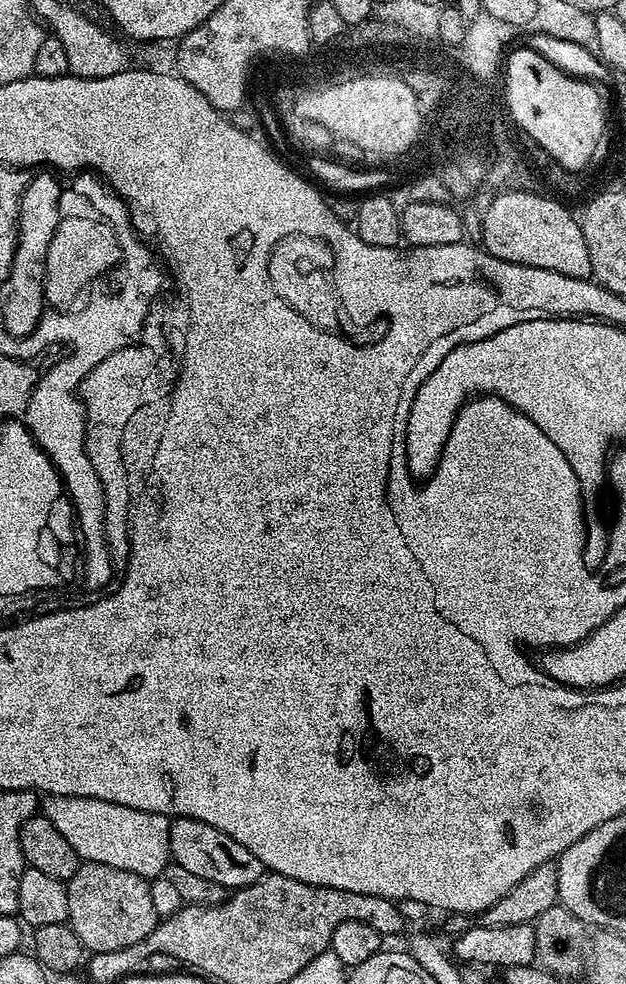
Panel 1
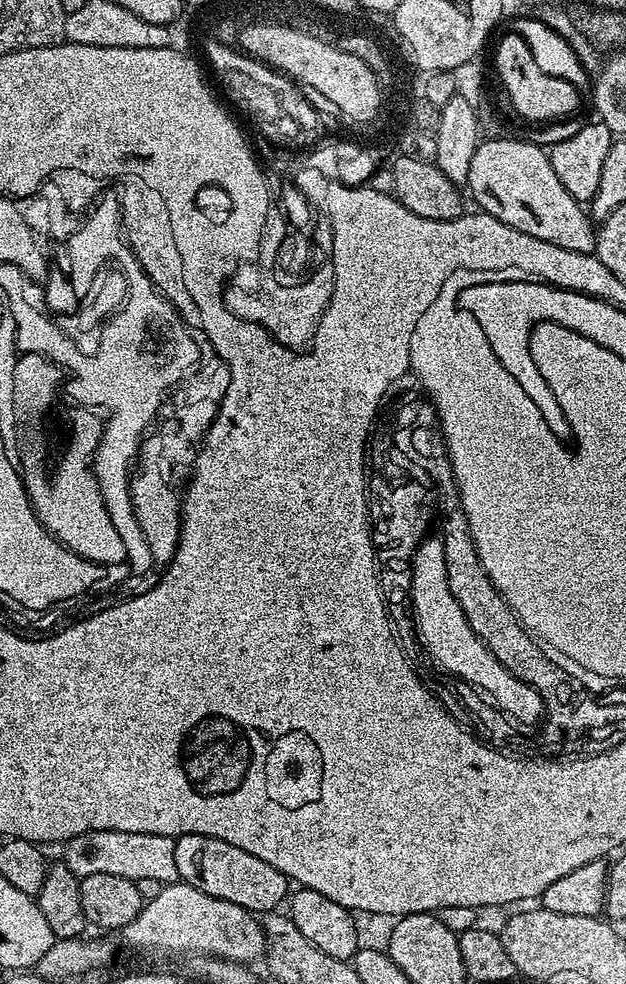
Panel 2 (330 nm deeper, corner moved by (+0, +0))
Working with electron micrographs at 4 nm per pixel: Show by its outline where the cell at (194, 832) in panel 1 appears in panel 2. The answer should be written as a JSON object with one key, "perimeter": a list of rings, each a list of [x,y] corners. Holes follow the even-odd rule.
{"perimeter":[[[186,834],[175,837],[175,841],[174,859],[178,861],[178,874],[183,883],[214,898],[234,902],[234,906],[242,906],[253,914],[267,914],[285,903],[290,892],[290,881],[274,870],[270,862],[262,862],[262,858],[254,858],[254,854],[238,850],[238,846],[230,846],[230,842],[222,842],[222,838]]]}

